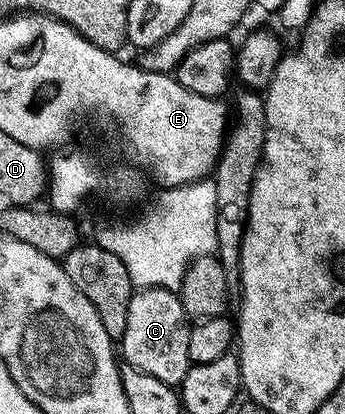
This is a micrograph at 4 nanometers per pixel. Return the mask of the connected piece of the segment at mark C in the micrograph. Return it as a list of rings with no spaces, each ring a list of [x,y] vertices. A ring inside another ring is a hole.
[[[140,288],[132,292],[129,303],[129,323],[121,338],[121,357],[134,369],[161,379],[161,383],[182,385],[192,363],[189,359],[189,331],[191,325],[178,292],[162,288]],[[123,345],[123,349],[122,349]]]

